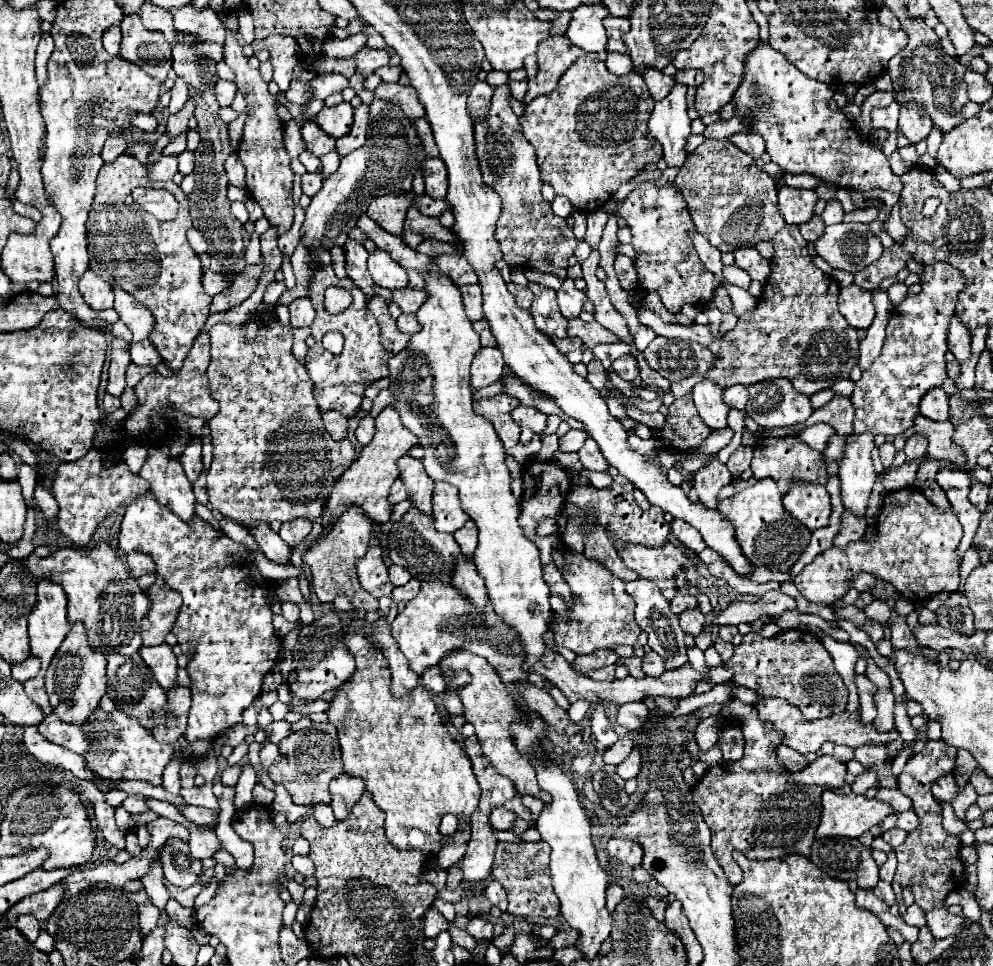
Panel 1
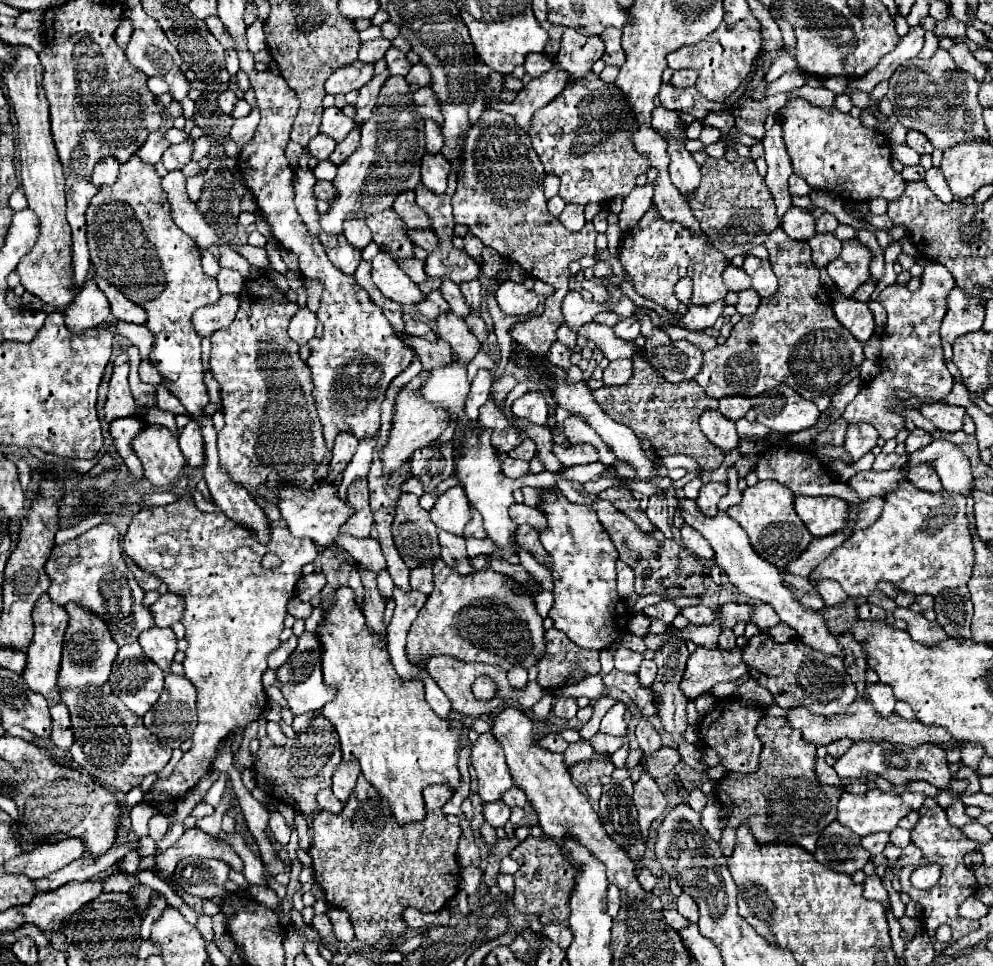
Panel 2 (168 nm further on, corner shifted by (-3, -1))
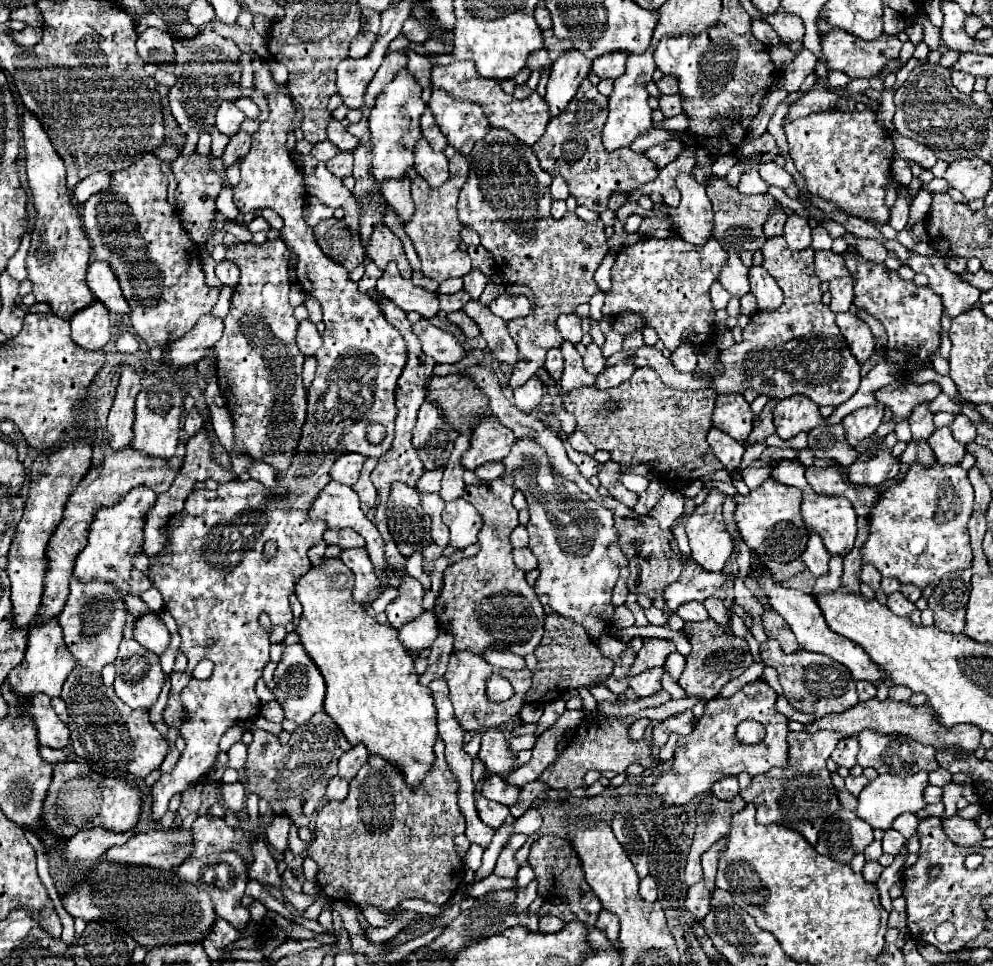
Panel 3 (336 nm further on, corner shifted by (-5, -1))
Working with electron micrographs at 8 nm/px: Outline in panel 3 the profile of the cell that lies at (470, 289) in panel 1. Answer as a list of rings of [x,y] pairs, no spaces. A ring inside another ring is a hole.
[[[471,270],[469,274],[465,274],[465,292],[471,294],[473,300],[477,300],[481,296],[481,292],[485,290],[485,276],[481,270]]]

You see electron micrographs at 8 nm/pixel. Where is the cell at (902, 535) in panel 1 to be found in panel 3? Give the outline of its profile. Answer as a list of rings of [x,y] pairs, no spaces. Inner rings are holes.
[[[911,464],[907,476],[899,486],[893,486],[881,492],[879,502],[869,514],[869,538],[863,546],[863,562],[871,562],[877,566],[881,576],[897,578],[901,584],[915,584],[925,588],[927,584],[935,586],[943,574],[971,568],[973,554],[969,546],[967,520],[973,512],[973,486],[967,478],[967,472],[955,464]]]

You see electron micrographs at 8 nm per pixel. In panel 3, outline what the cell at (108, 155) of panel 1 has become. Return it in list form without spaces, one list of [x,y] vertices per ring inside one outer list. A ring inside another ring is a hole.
[[[93,172],[91,176],[87,176],[85,180],[81,180],[81,182],[75,186],[73,198],[75,198],[79,204],[83,204],[91,194],[99,192],[99,190],[105,188],[107,184],[109,184],[109,174],[105,174],[105,172]]]

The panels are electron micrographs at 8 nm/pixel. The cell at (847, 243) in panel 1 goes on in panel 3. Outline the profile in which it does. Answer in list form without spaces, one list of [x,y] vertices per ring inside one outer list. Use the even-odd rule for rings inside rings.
[[[837,278],[829,282],[829,292],[833,296],[829,308],[831,312],[839,314],[839,312],[847,312],[851,302],[853,302],[853,278]]]

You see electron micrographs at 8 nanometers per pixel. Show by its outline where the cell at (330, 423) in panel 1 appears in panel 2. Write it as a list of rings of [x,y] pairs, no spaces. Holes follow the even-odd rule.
[[[339,432],[335,442],[333,442],[333,458],[331,458],[331,472],[339,474],[345,470],[345,466],[349,464],[349,460],[353,458],[355,450],[357,450],[357,438],[353,432]]]

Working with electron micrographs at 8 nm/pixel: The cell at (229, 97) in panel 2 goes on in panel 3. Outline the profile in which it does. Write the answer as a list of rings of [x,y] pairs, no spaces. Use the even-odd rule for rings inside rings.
[[[225,102],[217,110],[217,130],[225,136],[235,136],[243,120],[245,120],[245,114],[241,114],[241,110],[233,102]]]

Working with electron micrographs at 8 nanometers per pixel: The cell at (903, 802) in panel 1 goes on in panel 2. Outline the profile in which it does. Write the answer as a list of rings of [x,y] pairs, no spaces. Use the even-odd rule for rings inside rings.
[[[903,792],[903,794],[901,794],[901,800],[903,800],[907,806],[911,806],[913,810],[919,810],[919,808],[923,806],[925,796],[923,796],[923,794],[913,794],[913,792]]]

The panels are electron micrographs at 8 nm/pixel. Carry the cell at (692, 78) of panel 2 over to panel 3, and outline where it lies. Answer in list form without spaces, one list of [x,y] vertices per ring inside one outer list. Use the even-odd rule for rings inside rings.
[[[663,76],[657,82],[657,88],[661,94],[677,94],[677,80],[673,80],[673,76]]]

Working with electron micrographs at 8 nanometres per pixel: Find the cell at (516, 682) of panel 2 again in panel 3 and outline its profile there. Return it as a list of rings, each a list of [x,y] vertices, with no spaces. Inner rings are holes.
[[[485,650],[483,658],[493,666],[493,668],[523,668],[525,660],[521,656],[513,656],[513,652],[499,652],[499,650]]]

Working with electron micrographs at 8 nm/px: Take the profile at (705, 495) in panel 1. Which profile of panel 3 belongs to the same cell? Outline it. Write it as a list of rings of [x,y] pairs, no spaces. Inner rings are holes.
[[[723,492],[721,498],[707,498],[701,506],[695,508],[695,512],[685,524],[691,556],[701,568],[709,572],[723,570],[725,562],[733,554],[733,540],[721,516],[723,502]]]

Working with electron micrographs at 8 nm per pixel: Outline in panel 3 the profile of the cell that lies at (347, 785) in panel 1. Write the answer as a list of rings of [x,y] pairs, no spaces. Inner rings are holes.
[[[365,744],[353,746],[349,752],[345,752],[339,758],[339,776],[345,780],[351,780],[357,774],[357,770],[365,764],[367,758],[369,758],[369,752],[367,752]]]

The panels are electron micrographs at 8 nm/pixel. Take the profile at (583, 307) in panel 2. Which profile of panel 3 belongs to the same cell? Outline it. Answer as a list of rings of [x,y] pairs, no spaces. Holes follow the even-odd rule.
[[[565,314],[565,316],[559,316],[557,318],[557,328],[561,332],[561,336],[567,340],[567,342],[581,342],[581,318],[575,316],[575,314]]]

